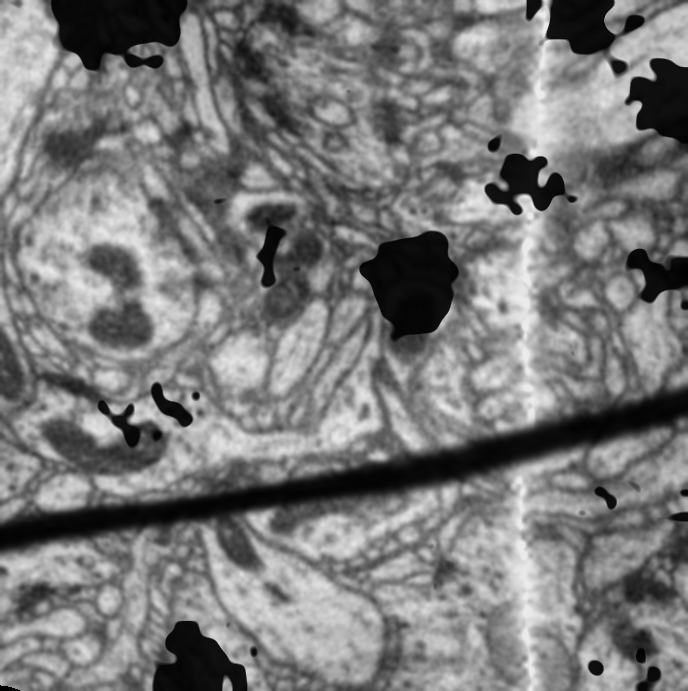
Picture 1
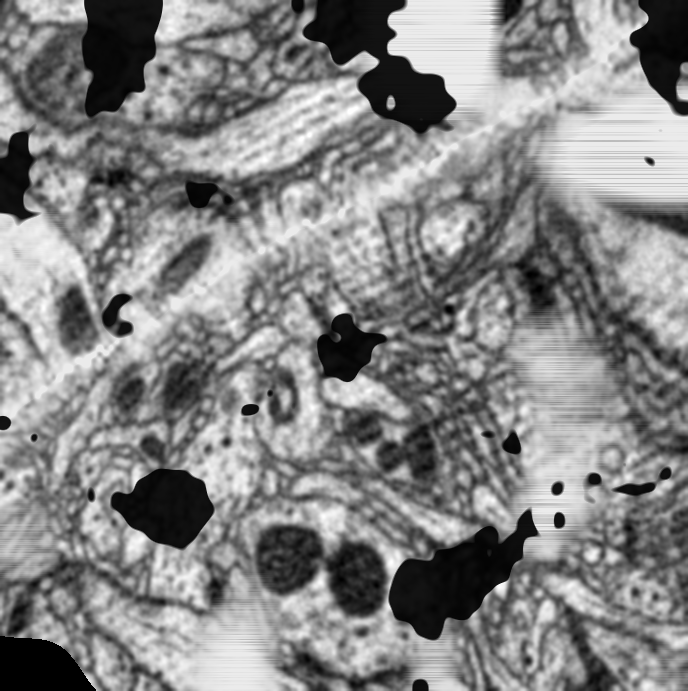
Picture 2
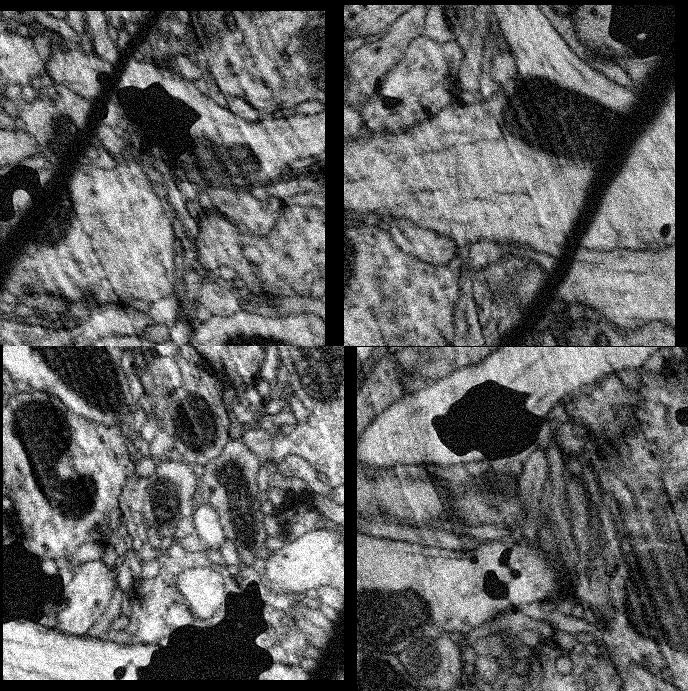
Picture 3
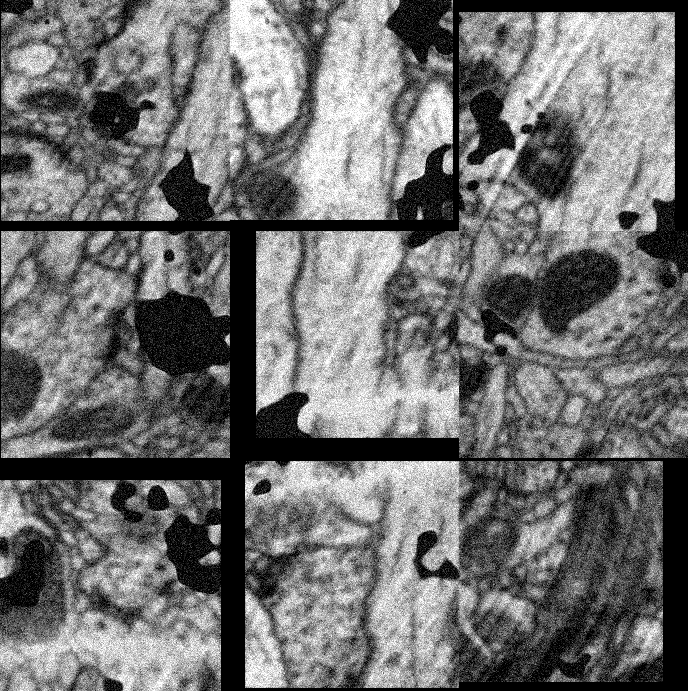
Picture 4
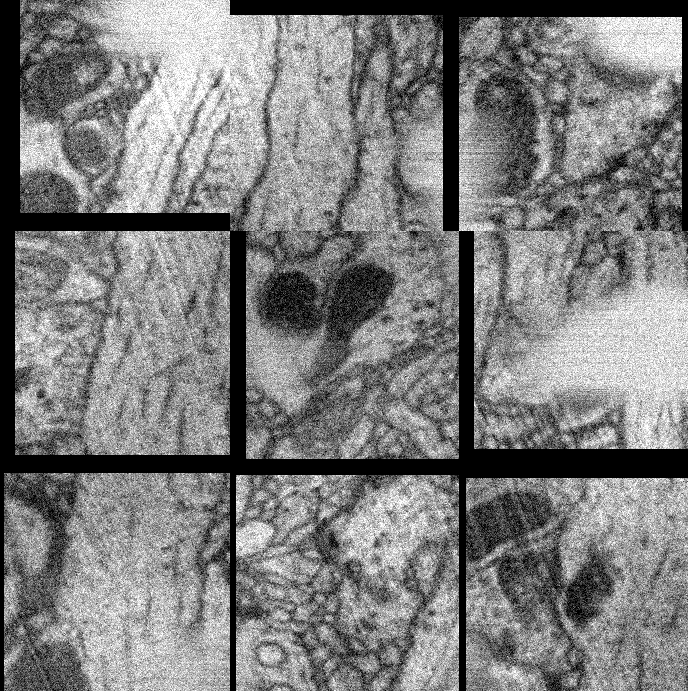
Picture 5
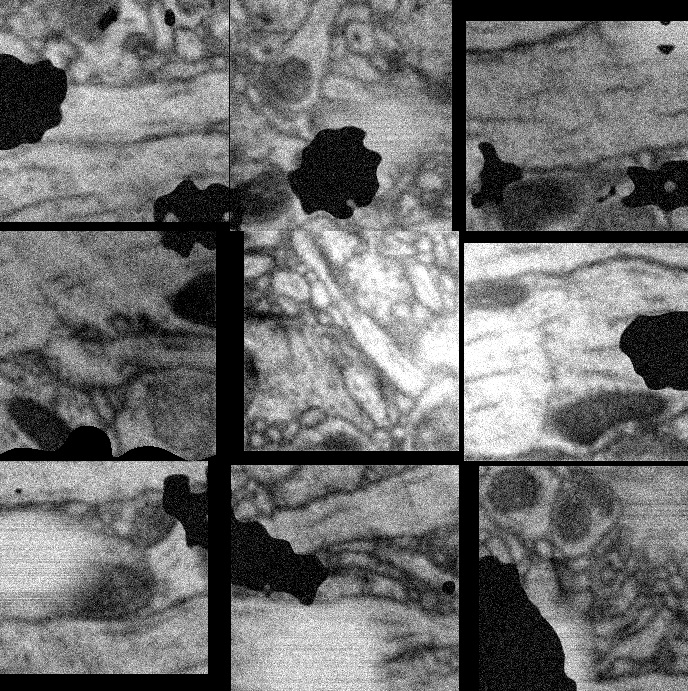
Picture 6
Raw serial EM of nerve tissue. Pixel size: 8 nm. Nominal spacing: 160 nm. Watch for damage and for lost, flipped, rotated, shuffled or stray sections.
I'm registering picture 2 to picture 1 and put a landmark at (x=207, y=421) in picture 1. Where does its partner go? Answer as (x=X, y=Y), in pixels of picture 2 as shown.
(x=247, y=433)

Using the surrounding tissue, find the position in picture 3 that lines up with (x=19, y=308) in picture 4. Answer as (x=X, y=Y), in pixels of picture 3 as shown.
(x=394, y=258)

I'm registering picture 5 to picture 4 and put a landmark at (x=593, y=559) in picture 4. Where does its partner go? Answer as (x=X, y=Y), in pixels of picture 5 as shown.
(x=185, y=87)

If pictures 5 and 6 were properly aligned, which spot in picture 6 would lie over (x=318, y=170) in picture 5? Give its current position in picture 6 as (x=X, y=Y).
(x=140, y=176)

